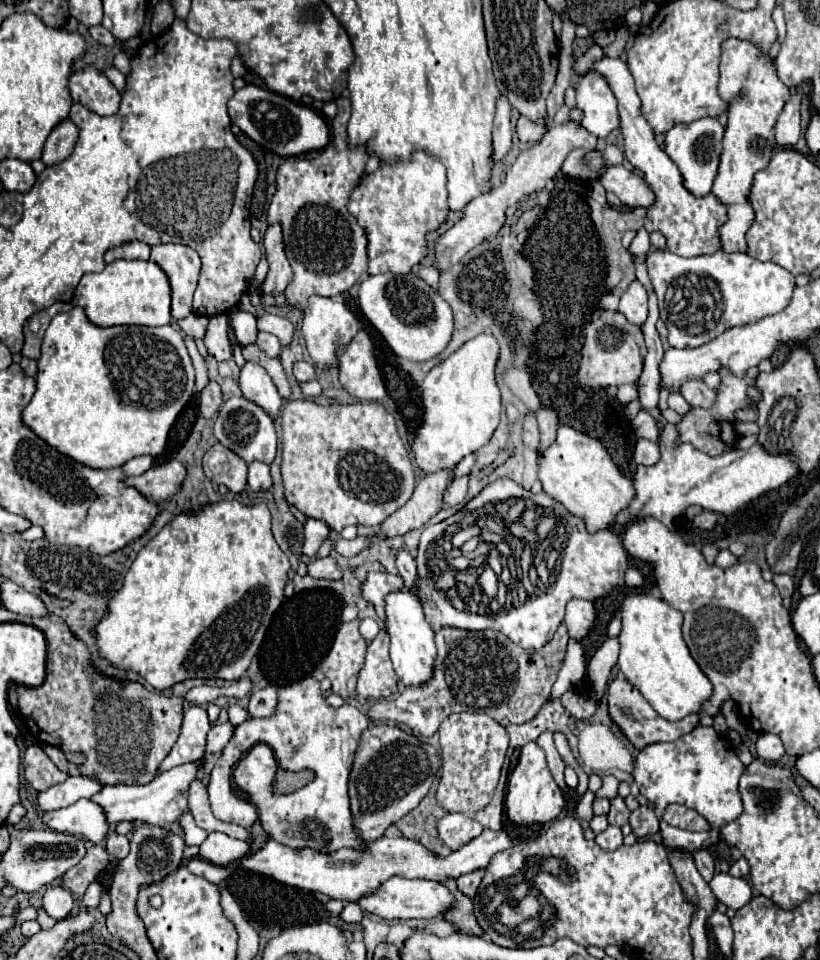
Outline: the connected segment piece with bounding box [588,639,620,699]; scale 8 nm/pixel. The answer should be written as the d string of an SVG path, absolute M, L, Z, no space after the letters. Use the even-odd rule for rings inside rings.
M608 639L604 641L604 645L592 655L592 659L588 661L588 679L592 683L592 691L598 699L604 697L606 685L612 677L616 659L618 659L618 641L616 639Z

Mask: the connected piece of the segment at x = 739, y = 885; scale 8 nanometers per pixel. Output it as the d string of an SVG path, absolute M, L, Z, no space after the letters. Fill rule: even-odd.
M722 871L714 873L710 887L716 899L732 909L740 909L752 899L752 887L748 885L748 881L732 877L730 873L722 873Z

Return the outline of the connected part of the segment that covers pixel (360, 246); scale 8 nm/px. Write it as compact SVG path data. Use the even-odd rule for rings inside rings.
M340 97L336 99L336 105L338 105L338 115L330 123L330 129L332 129L330 145L318 151L310 159L306 157L286 159L284 165L278 167L278 177L276 177L278 191L272 197L272 203L268 207L268 223L282 223L286 255L294 269L294 281L284 291L286 301L300 311L306 309L306 301L310 295L334 297L334 295L346 293L366 273L366 237L362 229L356 225L354 217L348 213L346 203L350 199L352 187L364 173L368 153L366 153L366 147L350 147L350 143L346 141L346 127L350 119L350 99Z

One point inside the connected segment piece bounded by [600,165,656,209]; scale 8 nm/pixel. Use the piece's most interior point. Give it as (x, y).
(632, 190)

